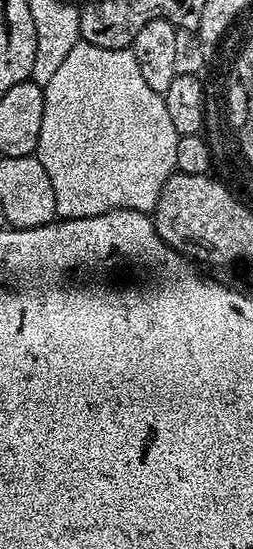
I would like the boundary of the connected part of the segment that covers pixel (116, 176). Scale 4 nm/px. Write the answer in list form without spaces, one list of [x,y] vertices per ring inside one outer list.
[[[82,40],[79,41],[73,48],[73,52],[69,52],[69,56],[65,56],[61,68],[57,68],[53,80],[49,80],[43,95],[45,96],[45,116],[41,116],[41,136],[37,140],[35,154],[41,168],[45,168],[45,173],[49,175],[49,181],[53,184],[53,196],[57,196],[58,217],[66,220],[69,218],[92,218],[114,210],[136,210],[141,214],[154,211],[157,200],[161,196],[161,188],[167,183],[169,176],[176,173],[179,133],[177,128],[173,128],[173,119],[169,117],[169,108],[165,108],[163,95],[153,92],[153,88],[149,88],[149,84],[145,84],[131,49],[110,50],[109,48],[97,48]]]

